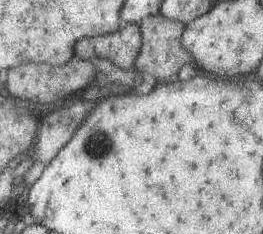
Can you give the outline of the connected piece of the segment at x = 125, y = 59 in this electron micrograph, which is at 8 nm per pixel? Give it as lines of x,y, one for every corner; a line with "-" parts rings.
138,23
123,24
117,32
96,38
82,38
76,42
76,55
80,59
97,56
114,62
119,68
131,68
140,53
142,32

